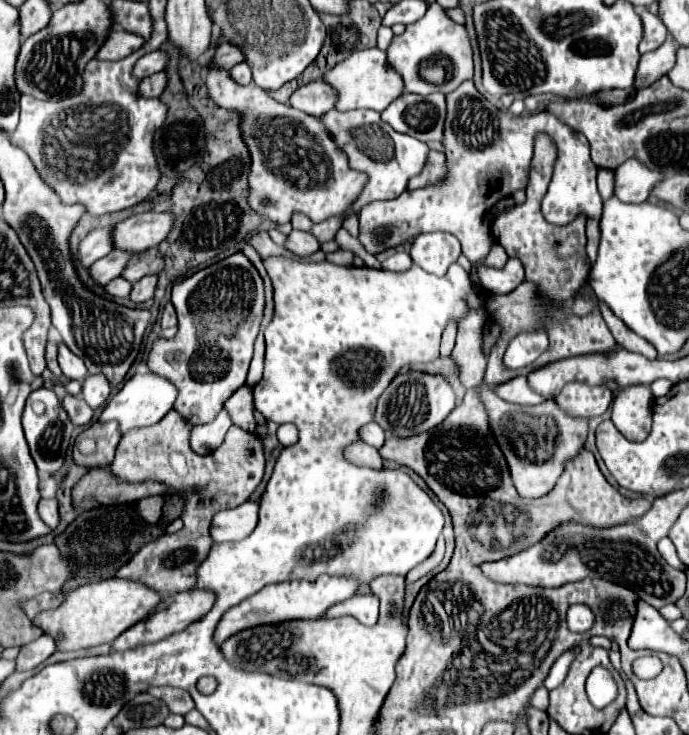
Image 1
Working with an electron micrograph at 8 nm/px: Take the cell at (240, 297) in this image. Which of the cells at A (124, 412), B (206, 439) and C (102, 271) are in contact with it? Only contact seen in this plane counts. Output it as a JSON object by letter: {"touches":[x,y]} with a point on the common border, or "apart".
{"A":{"touches":[169,380]},"B":{"touches":[210,420]},"C":"apart"}

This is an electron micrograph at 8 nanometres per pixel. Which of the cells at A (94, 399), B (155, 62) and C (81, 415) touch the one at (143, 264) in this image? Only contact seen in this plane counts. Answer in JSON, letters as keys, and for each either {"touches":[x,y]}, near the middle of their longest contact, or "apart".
{"A":"apart","B":"apart","C":"apart"}

